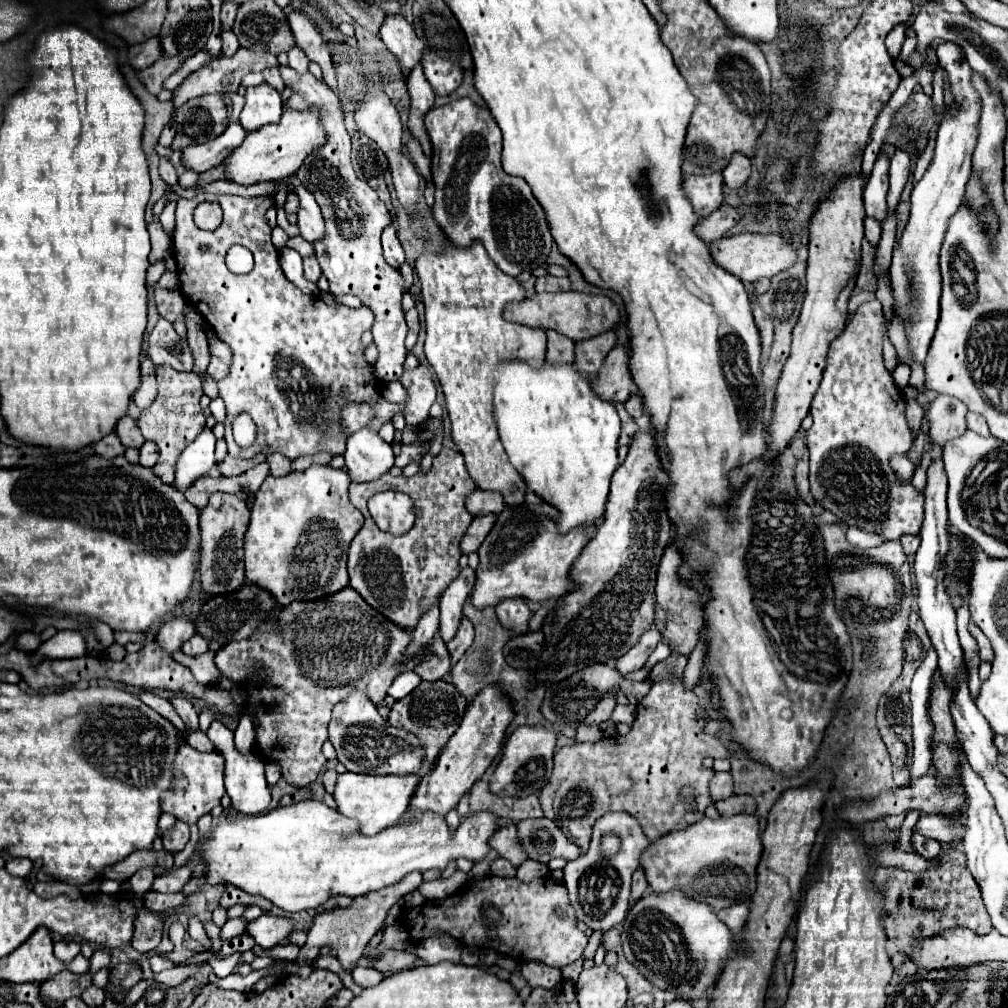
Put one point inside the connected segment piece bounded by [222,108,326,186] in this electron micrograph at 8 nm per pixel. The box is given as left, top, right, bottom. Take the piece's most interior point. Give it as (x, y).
(274, 152)

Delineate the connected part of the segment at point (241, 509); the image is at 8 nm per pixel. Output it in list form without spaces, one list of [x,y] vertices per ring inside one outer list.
[[[222,494],[210,496],[208,506],[200,514],[200,536],[202,536],[202,556],[200,556],[200,582],[206,594],[226,596],[242,588],[244,580],[244,534],[250,522],[250,510],[242,494]]]

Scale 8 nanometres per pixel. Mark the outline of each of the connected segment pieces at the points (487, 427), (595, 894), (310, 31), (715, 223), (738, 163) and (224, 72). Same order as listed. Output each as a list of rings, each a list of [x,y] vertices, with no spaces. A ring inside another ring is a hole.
[[[448,242],[440,256],[426,252],[416,260],[416,272],[422,282],[422,300],[426,306],[424,354],[444,390],[452,440],[462,452],[468,474],[480,490],[500,492],[504,504],[522,506],[526,484],[508,462],[498,438],[492,416],[494,378],[490,370],[502,360],[520,360],[532,368],[540,368],[546,356],[546,332],[502,318],[504,306],[524,300],[526,290],[516,278],[502,274],[478,242],[466,250],[454,248]]]
[[[608,812],[594,824],[592,832],[592,842],[590,850],[576,858],[570,860],[564,868],[564,886],[570,892],[570,902],[576,910],[578,920],[582,920],[590,930],[600,930],[608,932],[620,922],[624,922],[624,916],[630,908],[630,884],[632,884],[632,874],[638,868],[640,852],[648,846],[648,838],[644,836],[640,822],[630,816],[628,812]],[[604,834],[616,834],[620,838],[620,850],[612,856],[606,858],[600,852],[600,838]]]
[[[292,10],[290,16],[290,28],[294,32],[294,40],[296,40],[296,46],[300,46],[304,50],[304,54],[316,62],[320,68],[322,68],[322,74],[324,74],[324,84],[328,88],[336,88],[336,74],[334,74],[334,62],[332,62],[332,56],[330,56],[330,50],[326,46],[326,42],[322,40],[318,28],[312,24],[312,20],[302,14],[302,12],[296,12]]]
[[[722,204],[722,208],[718,208],[712,216],[704,218],[694,230],[696,234],[704,240],[704,242],[716,242],[720,240],[734,224],[738,224],[738,220],[742,218],[742,212],[730,204]]]
[[[734,154],[732,162],[722,172],[724,174],[724,184],[728,188],[732,188],[732,190],[738,190],[748,182],[750,172],[752,172],[750,160],[746,156],[742,156],[742,154]]]
[[[240,48],[232,58],[216,58],[212,62],[208,62],[206,66],[202,66],[200,70],[192,72],[172,94],[172,104],[174,104],[174,110],[178,106],[182,106],[186,100],[190,98],[198,98],[198,96],[206,96],[206,94],[218,94],[218,92],[236,92],[242,78],[248,74],[248,72],[260,72],[264,68],[270,68],[270,66],[280,66],[278,60],[274,56],[270,56],[270,52],[252,52],[252,50],[246,50],[246,48]]]

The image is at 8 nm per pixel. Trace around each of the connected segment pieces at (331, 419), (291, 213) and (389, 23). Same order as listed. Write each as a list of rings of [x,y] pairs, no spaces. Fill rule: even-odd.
[[[202,192],[194,196],[192,200],[178,198],[176,208],[176,232],[174,232],[174,256],[178,262],[178,276],[182,284],[182,294],[186,300],[198,308],[198,312],[204,316],[204,320],[214,328],[218,338],[226,342],[232,352],[232,370],[230,374],[220,380],[220,398],[226,402],[226,442],[228,442],[228,454],[234,458],[254,458],[256,454],[274,454],[280,452],[288,460],[294,460],[304,454],[316,454],[316,452],[330,452],[332,456],[340,456],[346,450],[346,434],[340,430],[342,420],[342,408],[344,404],[378,404],[374,408],[374,418],[368,422],[368,428],[378,432],[382,424],[392,422],[394,414],[402,414],[408,426],[420,426],[422,420],[428,418],[430,406],[436,402],[436,386],[432,380],[432,374],[426,366],[416,366],[414,370],[404,370],[398,382],[406,388],[408,400],[406,404],[392,404],[382,398],[380,394],[380,378],[374,372],[374,366],[364,358],[364,346],[360,342],[360,336],[372,328],[374,314],[368,306],[360,308],[348,308],[342,304],[326,304],[324,300],[304,294],[298,290],[288,278],[284,276],[280,264],[278,264],[278,250],[270,242],[272,228],[266,222],[266,210],[274,206],[272,196],[256,196],[256,198],[244,198],[244,196],[232,196],[232,194],[208,194]],[[200,202],[218,202],[224,210],[222,226],[214,232],[200,230],[194,220],[192,212]],[[206,244],[206,252],[200,250],[200,246]],[[242,244],[254,254],[254,270],[250,274],[232,274],[226,268],[226,252],[230,246]],[[248,412],[258,428],[256,440],[252,446],[240,448],[232,438],[232,420],[240,414]]]
[[[290,192],[288,194],[288,200],[286,200],[286,206],[284,206],[284,210],[286,210],[286,216],[288,216],[288,222],[290,224],[296,224],[296,214],[298,214],[298,196],[294,194],[294,192]]]
[[[386,14],[380,28],[380,38],[400,62],[404,78],[408,78],[412,68],[422,60],[424,42],[416,36],[414,28],[406,22],[402,14]]]

